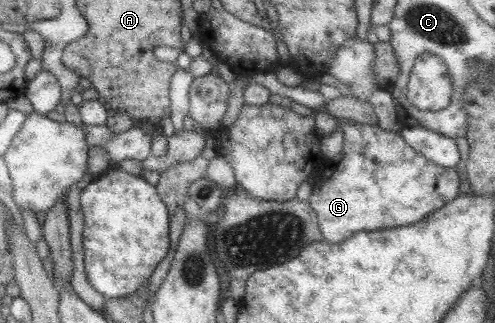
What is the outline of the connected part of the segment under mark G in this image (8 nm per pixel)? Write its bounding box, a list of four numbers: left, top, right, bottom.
[307,123,460,244]

